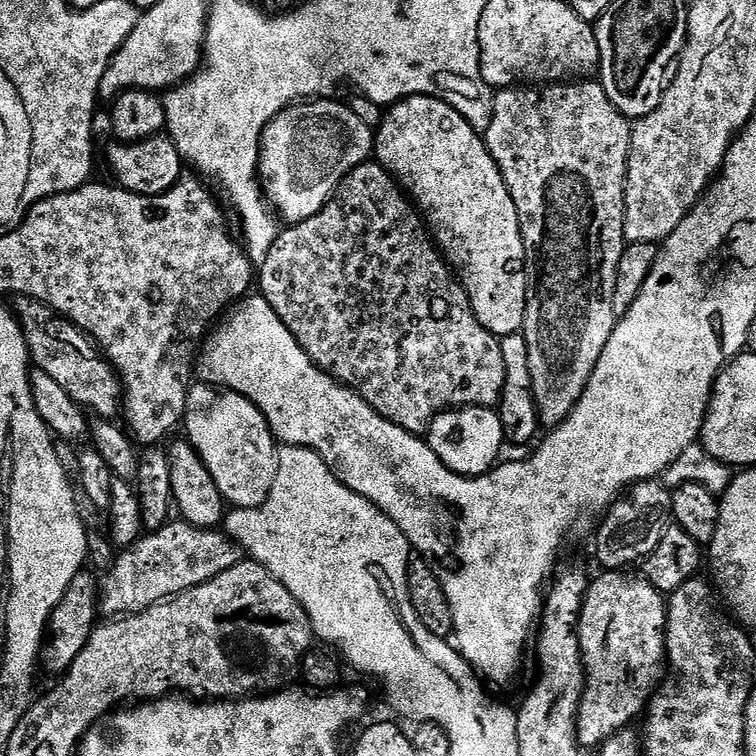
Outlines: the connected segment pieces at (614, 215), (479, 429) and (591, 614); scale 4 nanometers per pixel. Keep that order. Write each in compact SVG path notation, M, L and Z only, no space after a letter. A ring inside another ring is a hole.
M584 78L579 82L549 82L543 86L513 86L499 89L492 97L492 117L486 133L488 152L496 159L500 173L508 184L508 192L516 204L520 215L520 229L524 235L524 258L526 271L530 281L528 285L528 305L524 311L522 329L529 351L529 376L532 379L532 398L539 416L539 423L551 430L566 419L574 410L574 406L582 398L586 386L590 382L590 374L594 374L594 366L598 358L602 358L602 350L616 329L617 309L612 302L615 290L616 271L620 256L623 255L626 241L624 238L624 181L628 179L628 150L630 147L630 124L626 117L606 98L606 90L592 78Z
M454 408L432 417L426 442L449 470L471 478L492 471L500 460L500 449L505 447L506 435L499 411L491 408Z
M604 570L599 574L601 576L588 585L576 630L580 637L584 686L576 709L576 743L584 750L599 749L614 733L625 731L631 725L628 723L644 704L640 695L655 682L656 671L664 660L660 655L660 624L648 624L648 620L656 620L656 616L652 616L652 608L656 608L656 596L652 596L652 592L656 587L651 584L644 588L644 582L628 584L628 574L620 570Z

